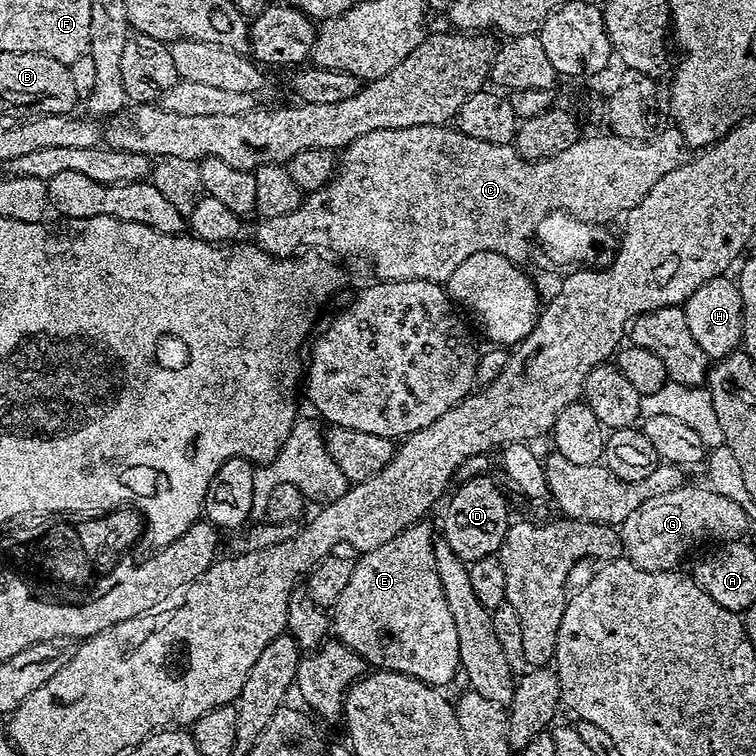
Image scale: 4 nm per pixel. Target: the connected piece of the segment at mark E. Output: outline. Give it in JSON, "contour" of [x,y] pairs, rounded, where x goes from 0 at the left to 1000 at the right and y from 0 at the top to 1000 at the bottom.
{"contour":[[[566,690],[544,693],[537,701],[532,701],[521,712],[516,712],[516,717],[500,722],[500,728],[480,731],[467,745],[463,770],[458,770],[458,776],[452,780],[452,791],[447,791],[443,804],[438,806],[437,825],[442,832],[443,845],[456,852],[463,860],[468,860],[468,865],[478,868],[483,880],[491,881],[493,885],[545,894],[550,899],[557,899],[560,905],[573,907],[589,907],[587,905],[595,903],[602,894],[606,894],[610,888],[606,828],[595,812],[595,802],[590,802],[590,786],[585,780],[585,770],[579,770],[579,754],[574,743],[574,708],[571,709],[571,698],[566,694]]]}

